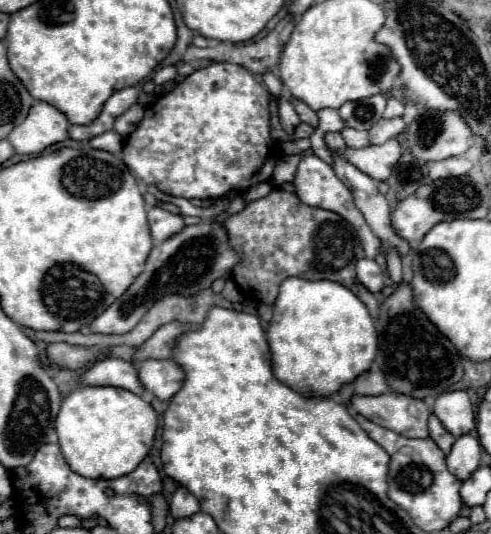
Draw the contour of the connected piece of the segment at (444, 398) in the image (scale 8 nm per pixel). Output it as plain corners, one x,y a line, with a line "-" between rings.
449,390
439,394
433,404
433,414
455,438
469,434
475,428
473,406
465,390

